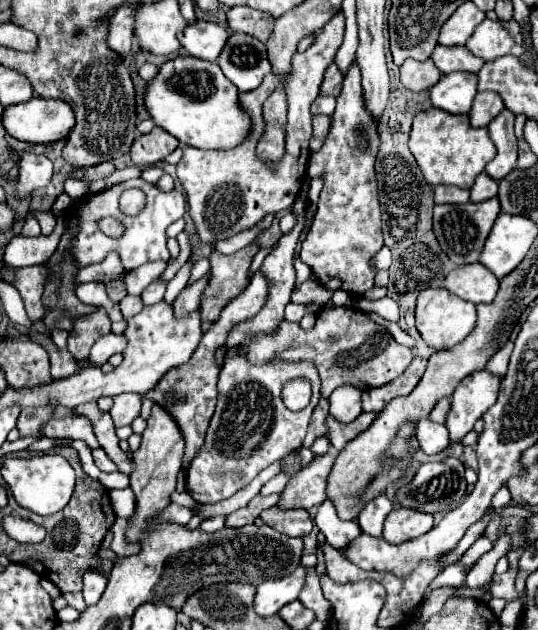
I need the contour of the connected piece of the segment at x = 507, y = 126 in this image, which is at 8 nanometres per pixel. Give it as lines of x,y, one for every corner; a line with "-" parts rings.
503,109
501,115
488,125
490,138
497,147
497,157
491,163
487,163
485,171
495,181
511,173
517,163
517,138
514,134
513,120
514,114
509,109

